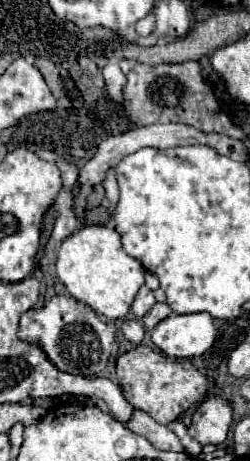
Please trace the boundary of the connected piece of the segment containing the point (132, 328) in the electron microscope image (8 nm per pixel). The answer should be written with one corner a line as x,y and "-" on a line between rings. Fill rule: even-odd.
127,318
127,320
121,324
121,332
123,332
123,336
125,336
129,342
133,342
135,346
141,344
141,340
143,340
143,336
145,336
145,330
143,330
141,322
137,322
135,318

